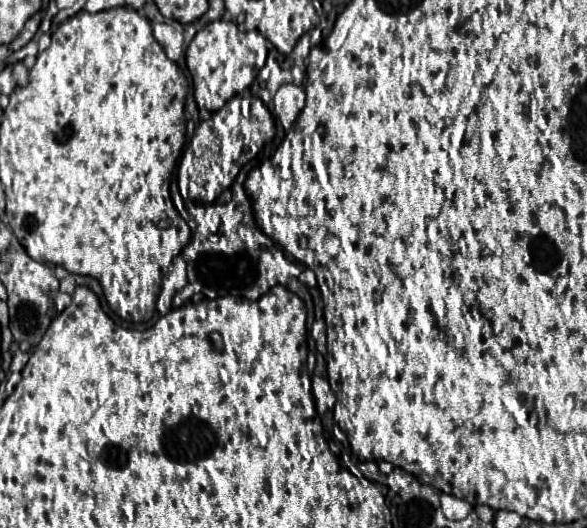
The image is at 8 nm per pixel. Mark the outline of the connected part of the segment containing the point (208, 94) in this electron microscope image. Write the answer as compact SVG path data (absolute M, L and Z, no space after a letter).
M214 20L202 28L185 51L185 61L194 88L194 98L200 110L220 110L232 96L240 94L254 82L268 56L268 41L259 31L238 32L230 20Z

